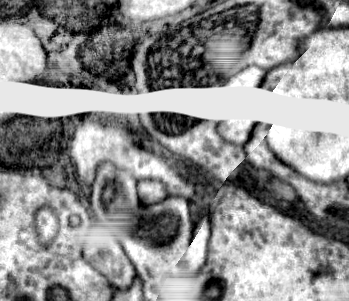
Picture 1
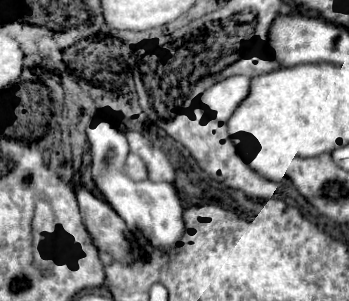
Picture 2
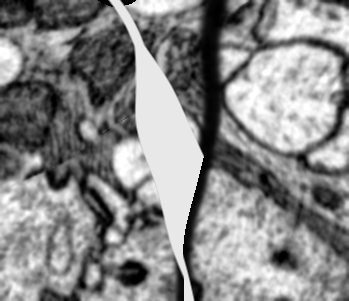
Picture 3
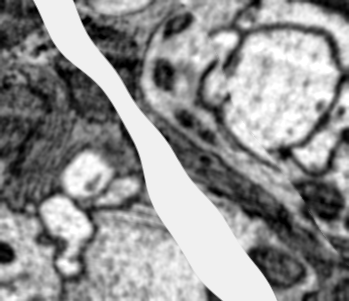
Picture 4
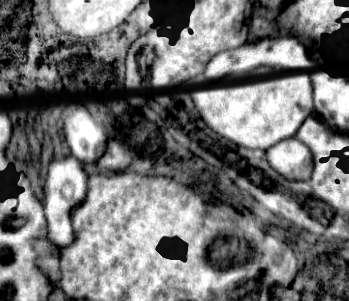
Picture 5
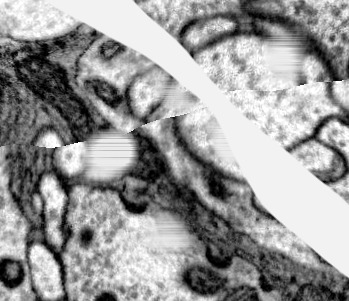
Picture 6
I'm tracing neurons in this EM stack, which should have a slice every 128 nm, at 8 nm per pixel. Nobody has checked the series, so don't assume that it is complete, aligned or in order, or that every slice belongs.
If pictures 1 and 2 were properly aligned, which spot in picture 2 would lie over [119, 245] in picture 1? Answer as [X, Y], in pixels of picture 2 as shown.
[120, 227]

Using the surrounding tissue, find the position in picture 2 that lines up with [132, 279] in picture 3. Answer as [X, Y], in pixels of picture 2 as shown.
[131, 295]

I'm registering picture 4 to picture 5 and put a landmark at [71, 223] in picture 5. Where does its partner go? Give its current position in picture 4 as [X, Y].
[62, 251]

